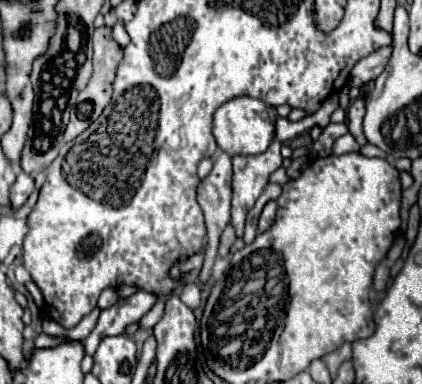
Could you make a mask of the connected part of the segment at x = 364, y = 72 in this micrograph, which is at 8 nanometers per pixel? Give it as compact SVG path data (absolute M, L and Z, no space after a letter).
M383 46L383 48L375 50L375 52L371 52L369 56L365 56L363 60L359 60L355 64L353 72L351 72L351 82L349 84L361 88L365 82L375 80L383 72L383 68L387 66L389 56L391 56L391 48L393 46Z

